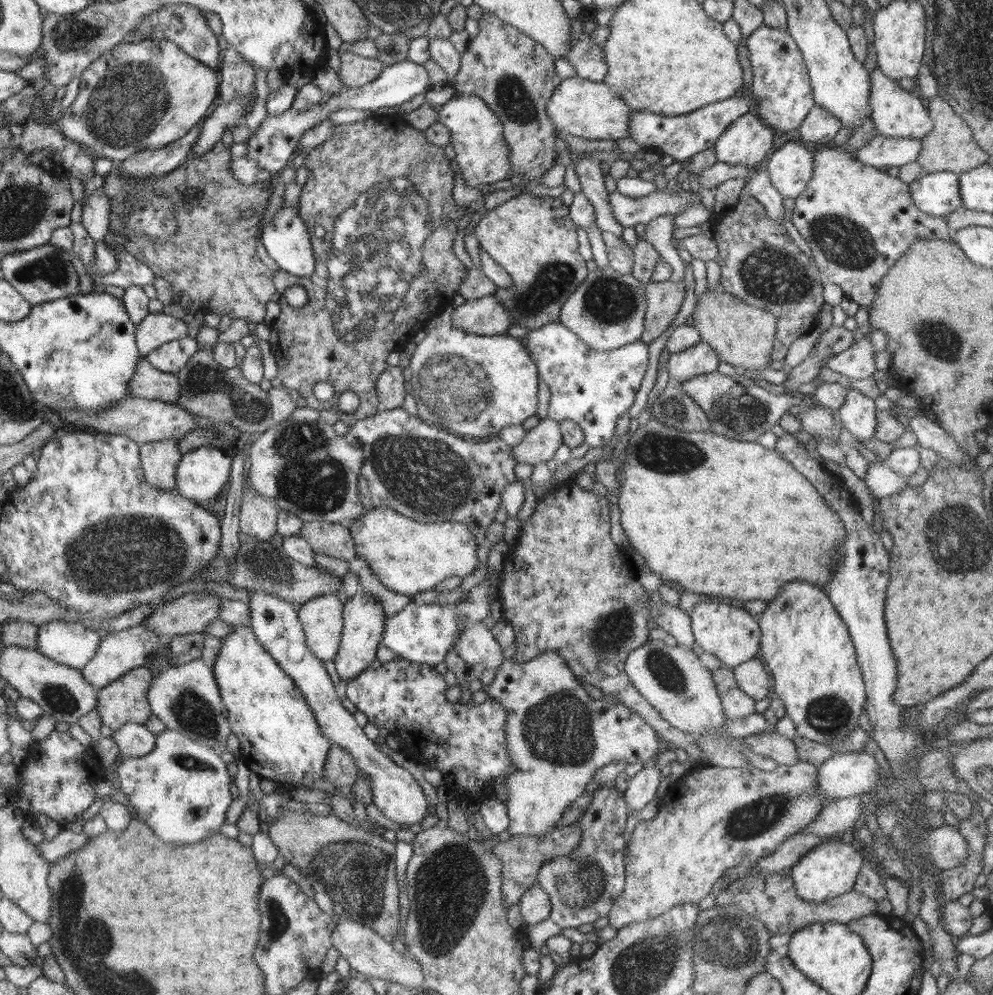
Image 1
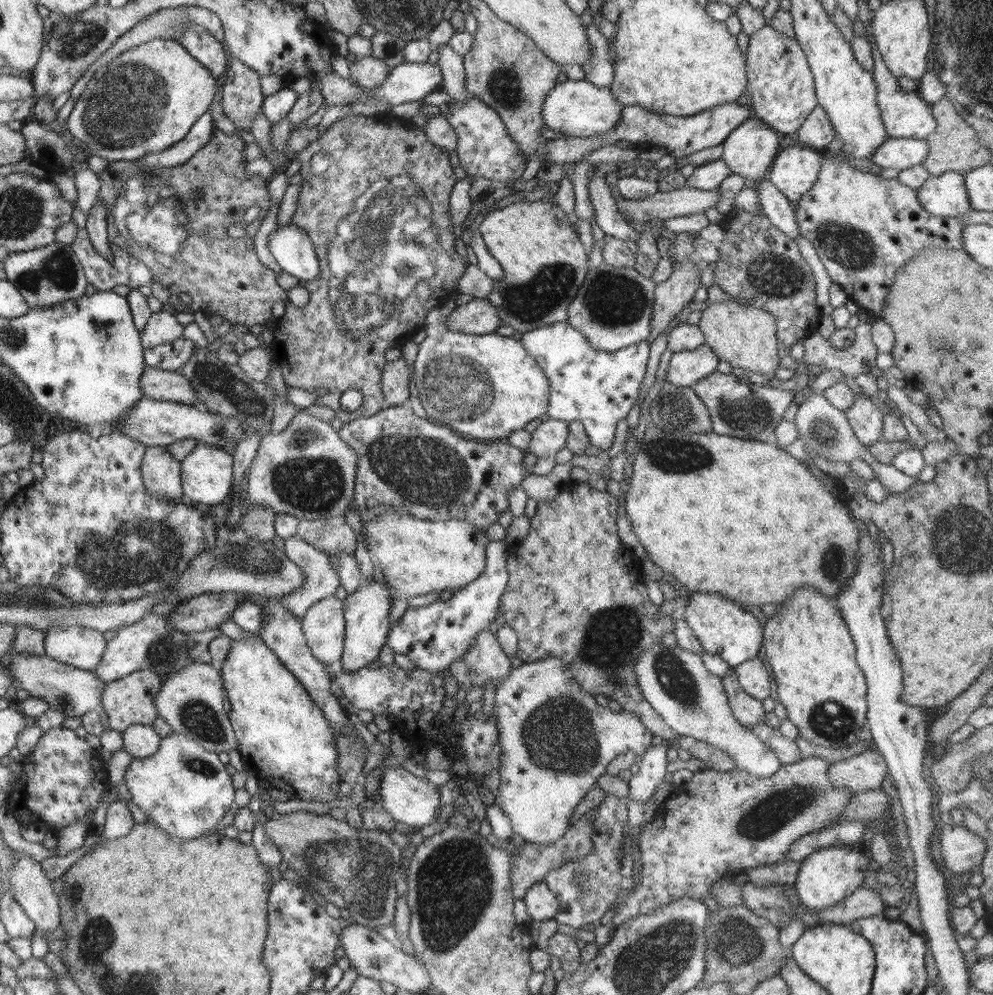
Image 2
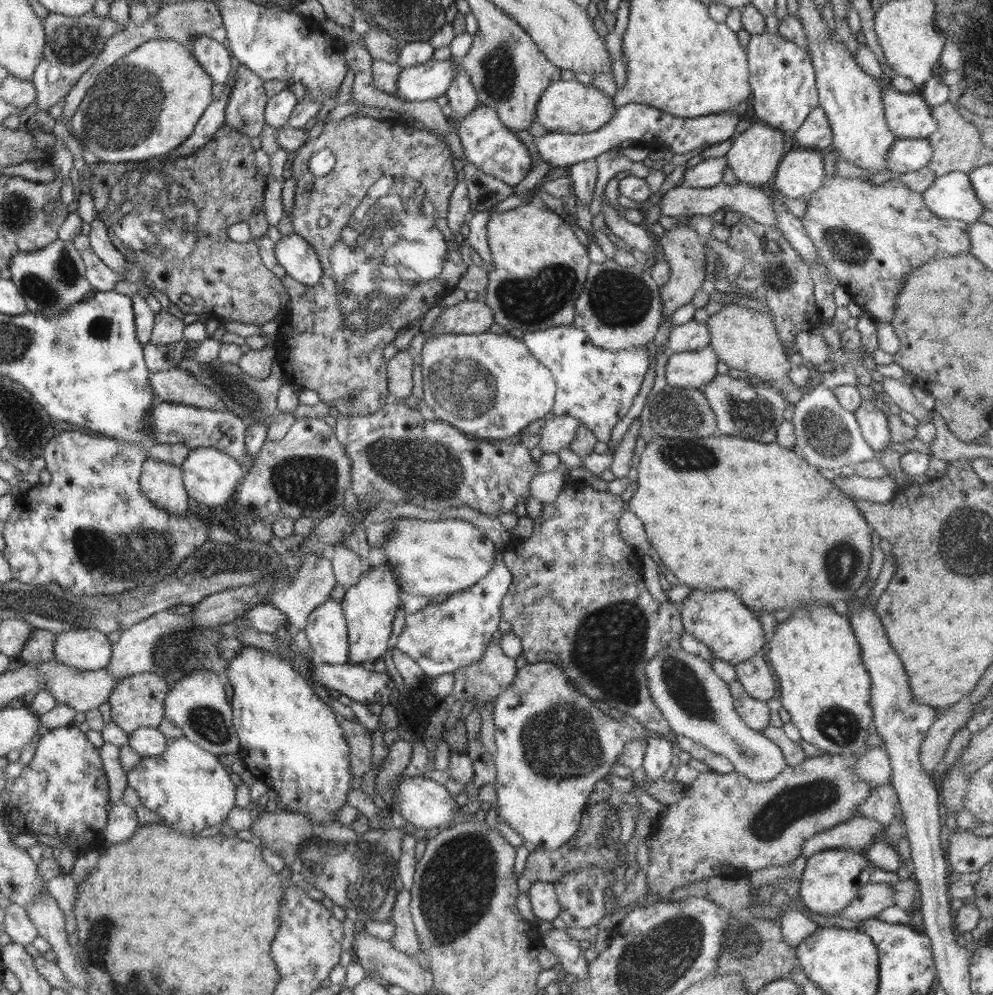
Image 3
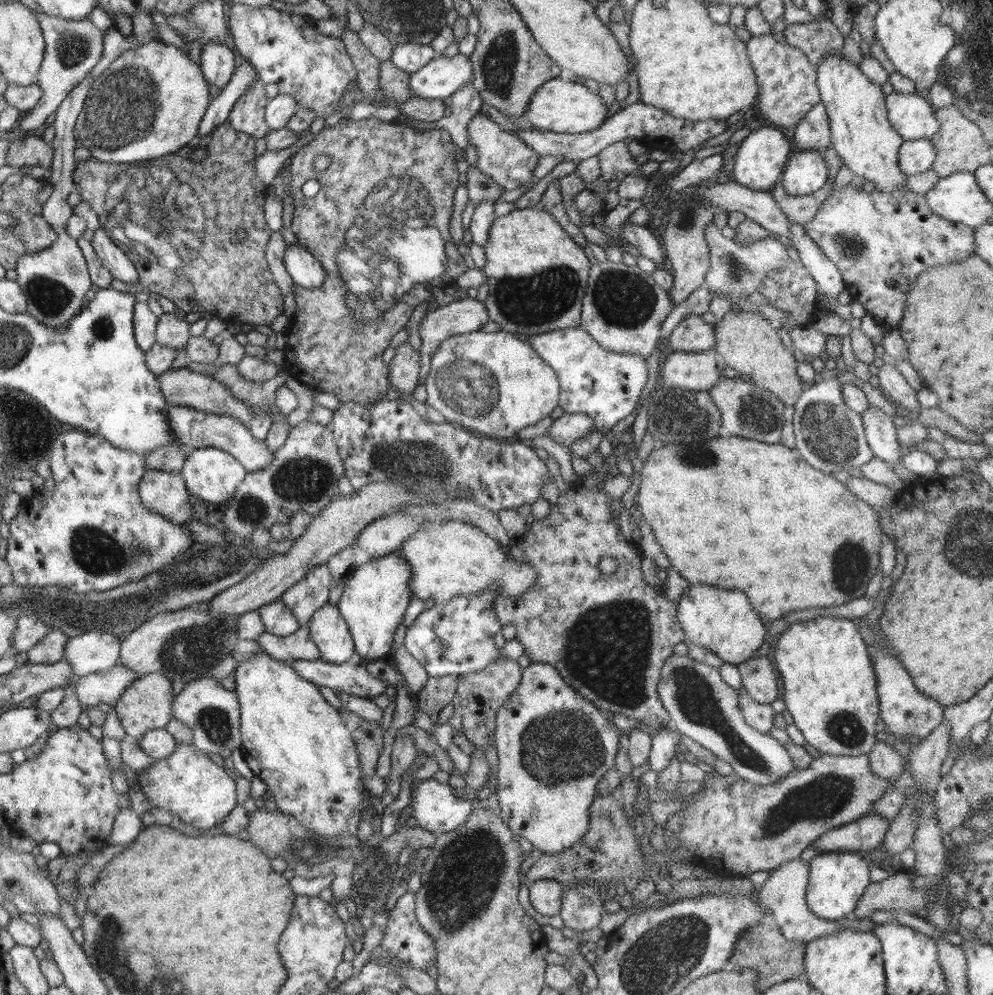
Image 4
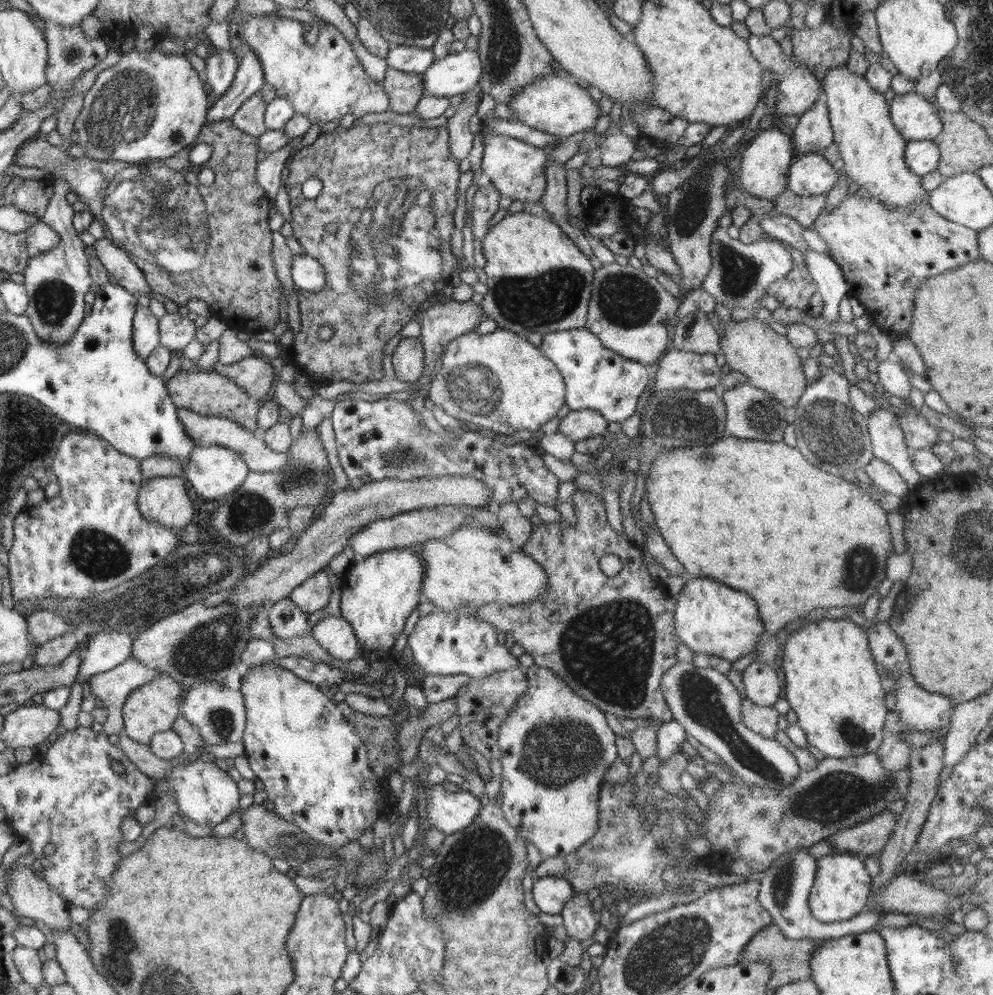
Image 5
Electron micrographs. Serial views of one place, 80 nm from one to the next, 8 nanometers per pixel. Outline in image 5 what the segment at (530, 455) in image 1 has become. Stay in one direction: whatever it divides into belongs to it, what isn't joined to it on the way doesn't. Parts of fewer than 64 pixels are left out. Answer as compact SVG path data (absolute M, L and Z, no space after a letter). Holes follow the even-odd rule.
M590 409L571 410L561 419L557 432L564 433L574 442L598 435L608 437L609 423L599 412Z

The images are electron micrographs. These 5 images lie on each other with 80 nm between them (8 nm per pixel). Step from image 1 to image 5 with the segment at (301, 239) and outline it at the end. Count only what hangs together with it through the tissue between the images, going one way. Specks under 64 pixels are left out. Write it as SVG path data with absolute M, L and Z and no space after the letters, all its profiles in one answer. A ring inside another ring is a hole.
M309 254L294 255L291 261L294 285L304 292L318 294L326 288L327 280L323 266Z

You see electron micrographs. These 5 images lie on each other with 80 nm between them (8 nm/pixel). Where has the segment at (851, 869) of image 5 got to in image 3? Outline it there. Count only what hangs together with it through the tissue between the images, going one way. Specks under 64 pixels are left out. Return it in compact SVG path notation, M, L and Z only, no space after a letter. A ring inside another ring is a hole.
M826 849L815 852L809 856L801 876L799 884L799 895L801 901L812 912L823 916L836 915L845 909L852 899L856 898L858 891L870 881L870 875L874 872L874 865L871 864L865 855L859 851L844 849Z

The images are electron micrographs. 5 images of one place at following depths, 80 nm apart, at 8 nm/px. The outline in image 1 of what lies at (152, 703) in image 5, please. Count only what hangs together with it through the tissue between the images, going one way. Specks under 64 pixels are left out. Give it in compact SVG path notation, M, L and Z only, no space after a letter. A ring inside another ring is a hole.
M134 667L131 671L125 672L120 678L101 688L97 694L95 708L100 713L101 723L114 731L126 723L144 724L152 715L147 692L153 675L149 667Z

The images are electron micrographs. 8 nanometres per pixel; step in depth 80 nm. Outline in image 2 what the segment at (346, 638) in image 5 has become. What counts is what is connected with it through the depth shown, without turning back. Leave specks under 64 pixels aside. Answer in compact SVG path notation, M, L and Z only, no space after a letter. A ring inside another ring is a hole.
M330 596L312 604L302 618L301 628L308 648L324 665L337 667L341 662L346 639L343 608L343 601Z

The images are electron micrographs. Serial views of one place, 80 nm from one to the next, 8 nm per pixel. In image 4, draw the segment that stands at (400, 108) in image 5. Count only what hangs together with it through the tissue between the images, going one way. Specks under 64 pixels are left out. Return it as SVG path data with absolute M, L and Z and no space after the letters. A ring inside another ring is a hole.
M382 61L380 64L380 80L378 85L384 96L396 104L401 105L405 100L414 97L410 91L410 74L396 68L389 61Z

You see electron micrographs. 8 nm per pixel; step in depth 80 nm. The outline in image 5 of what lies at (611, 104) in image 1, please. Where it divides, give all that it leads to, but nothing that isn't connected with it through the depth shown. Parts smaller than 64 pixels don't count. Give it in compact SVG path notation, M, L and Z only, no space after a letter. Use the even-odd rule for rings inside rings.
M552 73L546 77L540 77L538 81L534 81L530 85L526 85L524 89L520 89L520 93L516 93L508 107L515 112L516 120L527 124L529 127L537 128L549 135L559 136L558 138L566 138L584 130L592 130L599 118L599 105L594 102L587 92L585 85L582 83L570 83L562 80Z

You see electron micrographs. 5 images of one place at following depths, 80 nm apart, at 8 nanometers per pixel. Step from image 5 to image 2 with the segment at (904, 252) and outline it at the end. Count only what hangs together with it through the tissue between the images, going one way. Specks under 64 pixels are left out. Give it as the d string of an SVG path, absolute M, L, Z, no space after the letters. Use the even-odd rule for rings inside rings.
M843 154L834 155L832 158L823 158L821 160L820 172L817 176L817 181L812 185L812 188L805 192L800 200L797 200L798 208L795 210L796 224L799 228L799 234L804 236L806 240L812 243L812 246L816 249L816 252L825 266L828 276L832 283L838 284L846 295L848 295L849 300L853 300L856 304L859 304L860 308L868 312L872 318L876 319L881 310L883 309L884 301L890 288L892 288L893 276L900 270L901 266L904 266L910 259L916 256L918 251L924 250L925 248L947 248L947 249L963 249L963 228L966 224L963 224L958 218L952 218L947 216L934 216L930 214L927 210L921 207L917 191L911 189L907 184L902 184L897 178L884 179L880 175L875 175L870 172L862 172L853 168L847 161Z

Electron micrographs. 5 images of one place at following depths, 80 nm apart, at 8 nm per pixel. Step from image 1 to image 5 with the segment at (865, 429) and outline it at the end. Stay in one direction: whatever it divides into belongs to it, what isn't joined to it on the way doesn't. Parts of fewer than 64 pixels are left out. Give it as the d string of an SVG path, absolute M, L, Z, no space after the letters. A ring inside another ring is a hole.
M877 406L866 419L873 456L895 468L908 484L909 490L924 484L924 477L912 466L912 450L904 442L900 415Z

